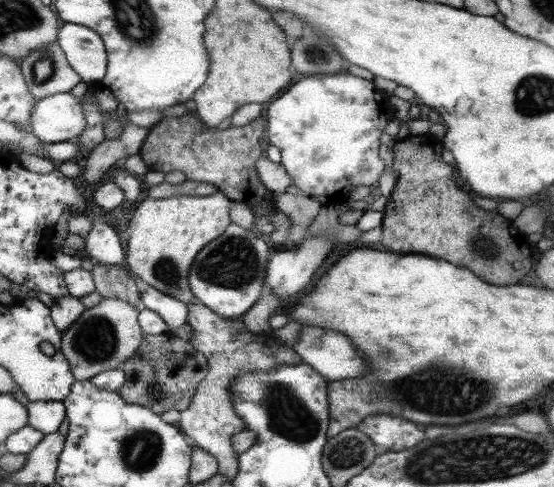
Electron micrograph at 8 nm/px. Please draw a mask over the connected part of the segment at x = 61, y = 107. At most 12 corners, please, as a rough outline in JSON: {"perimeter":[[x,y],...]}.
{"perimeter":[[70,92],[40,98],[29,131],[45,145],[74,140],[82,99]]}

